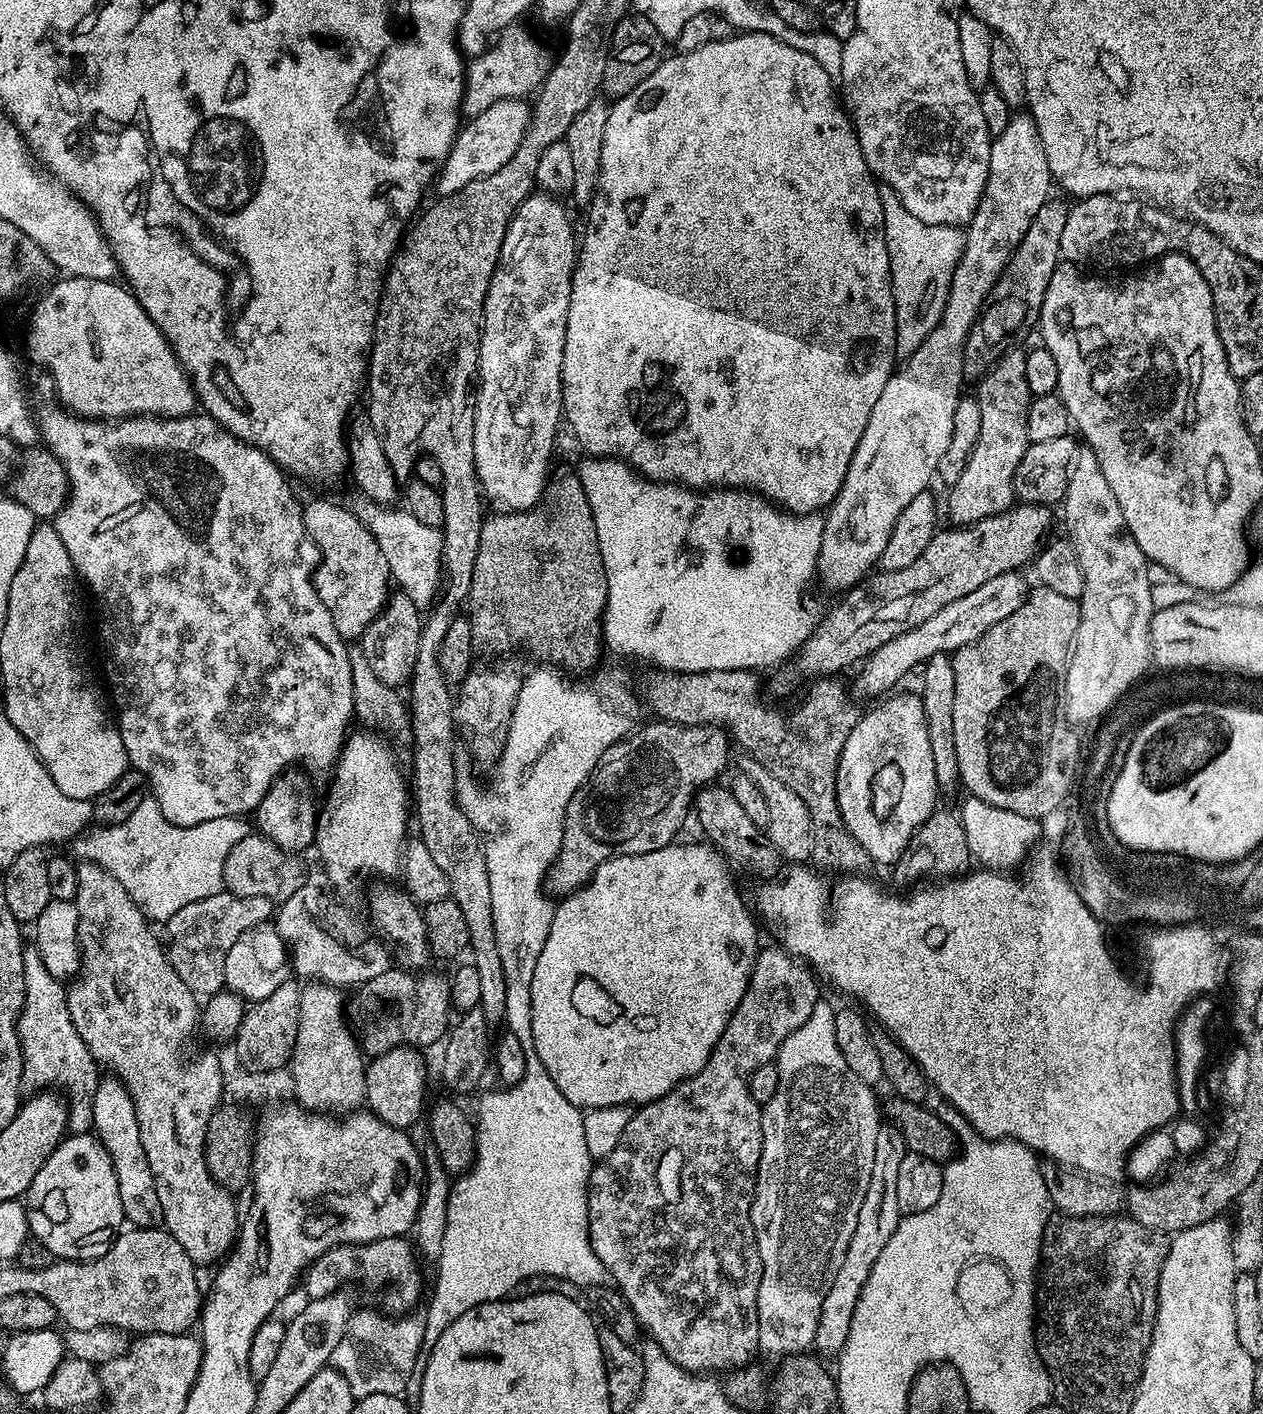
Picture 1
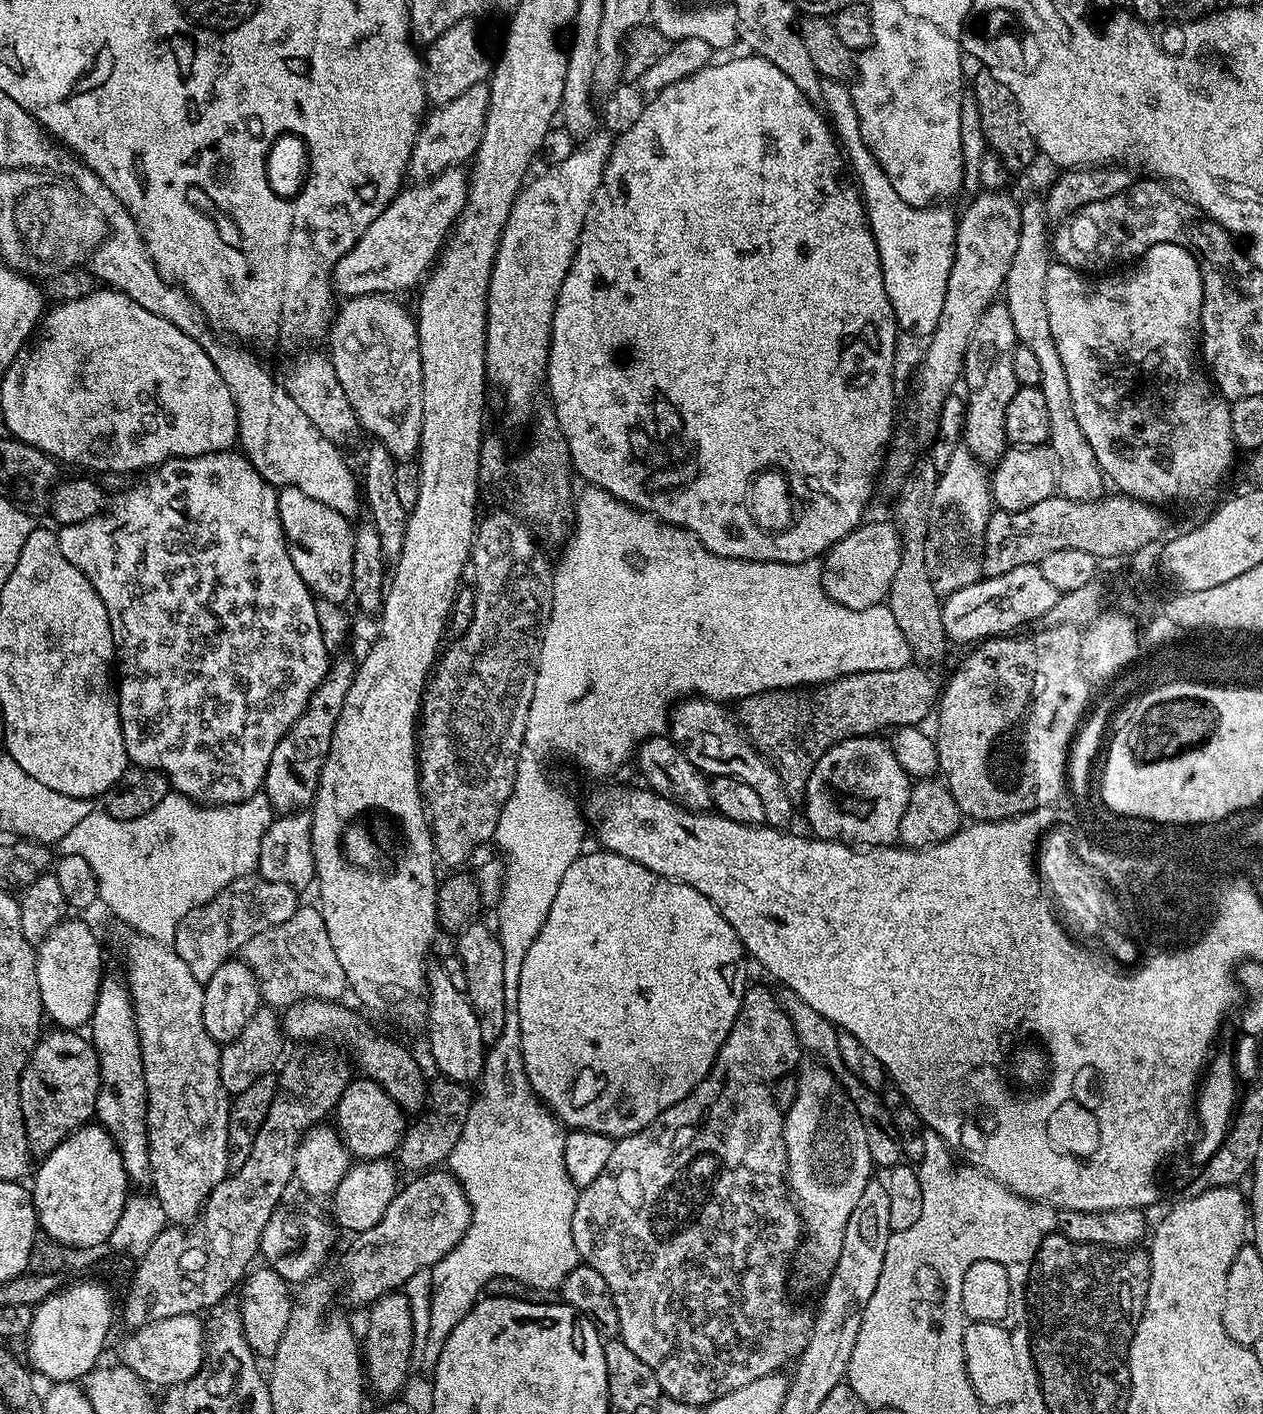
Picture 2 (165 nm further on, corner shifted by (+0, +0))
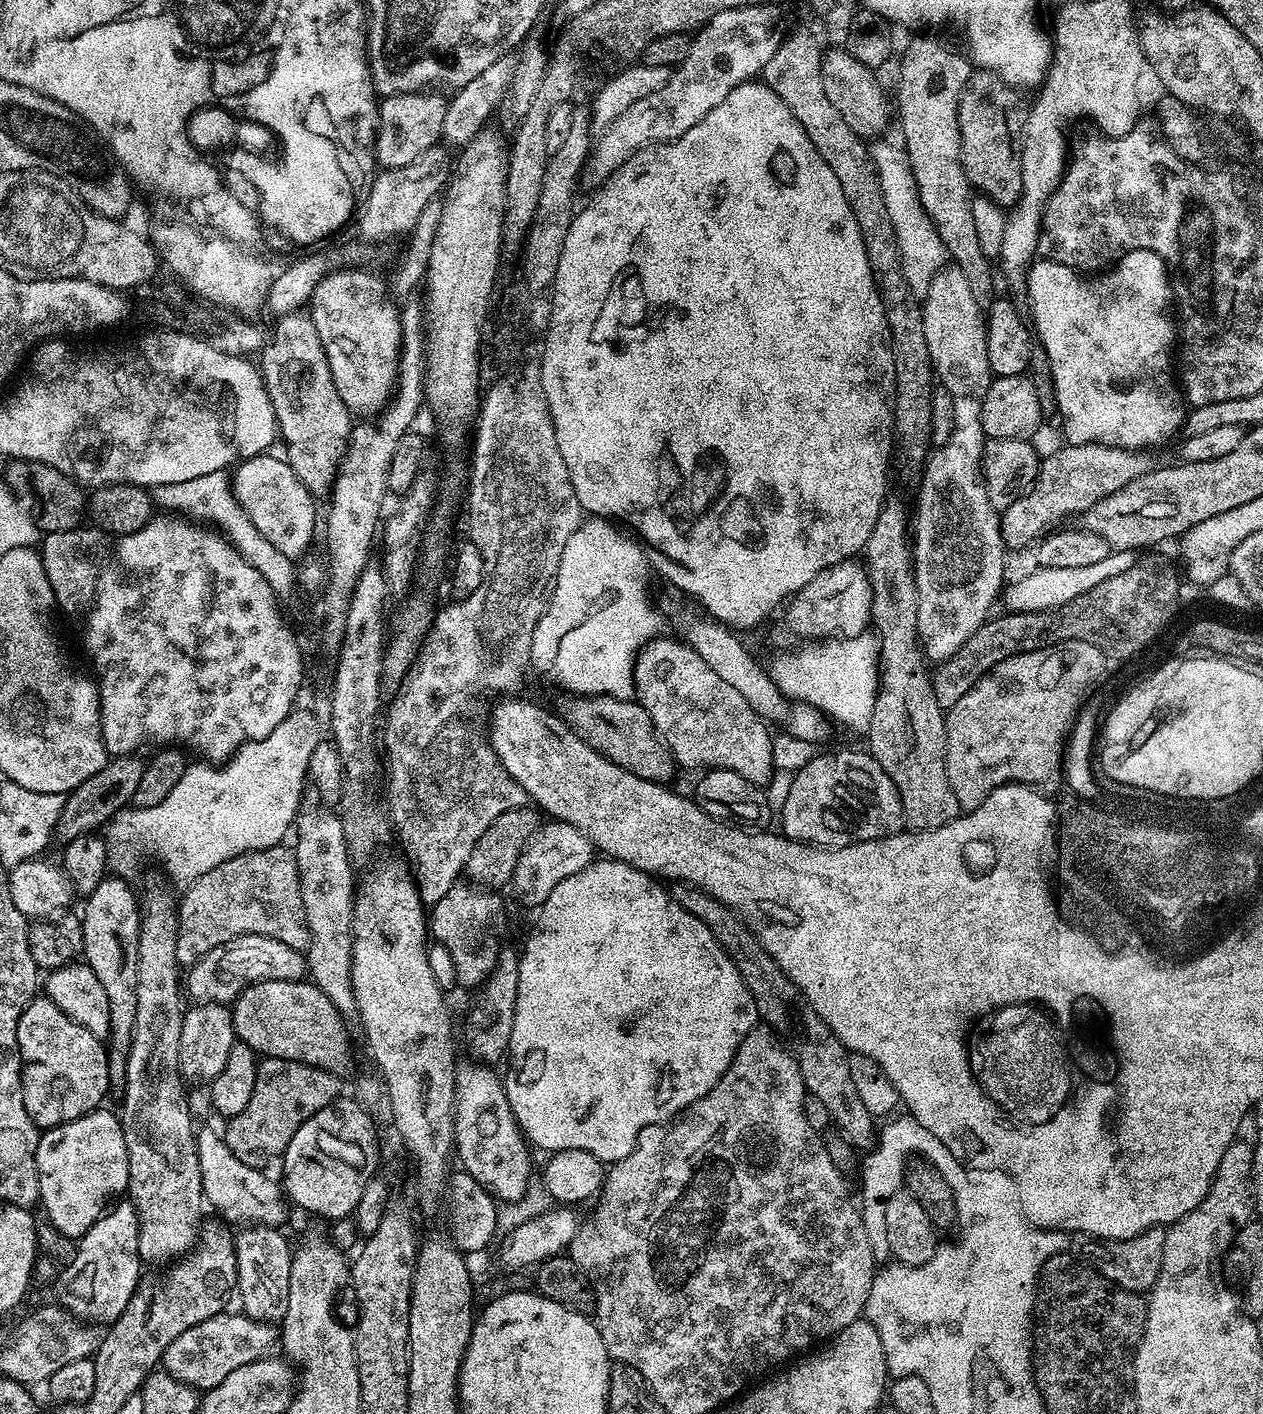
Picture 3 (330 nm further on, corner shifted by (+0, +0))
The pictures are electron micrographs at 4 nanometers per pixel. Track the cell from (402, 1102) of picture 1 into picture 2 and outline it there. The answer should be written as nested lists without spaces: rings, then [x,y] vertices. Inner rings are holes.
[[[363,1078],[353,1079],[345,1088],[340,1101],[336,1103],[335,1116],[334,1124],[345,1148],[361,1161],[391,1157],[399,1149],[406,1129],[406,1114],[397,1106],[394,1098],[390,1098],[390,1094],[382,1090],[382,1086]]]

